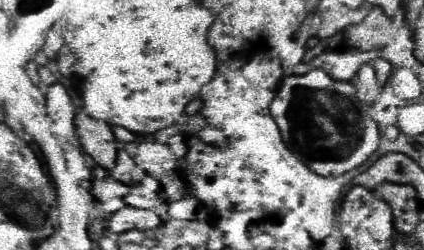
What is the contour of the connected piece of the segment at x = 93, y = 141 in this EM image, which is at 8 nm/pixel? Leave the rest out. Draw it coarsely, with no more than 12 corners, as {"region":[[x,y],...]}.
{"region":[[77,113],[81,147],[103,169],[115,167],[117,139],[99,119]]}

